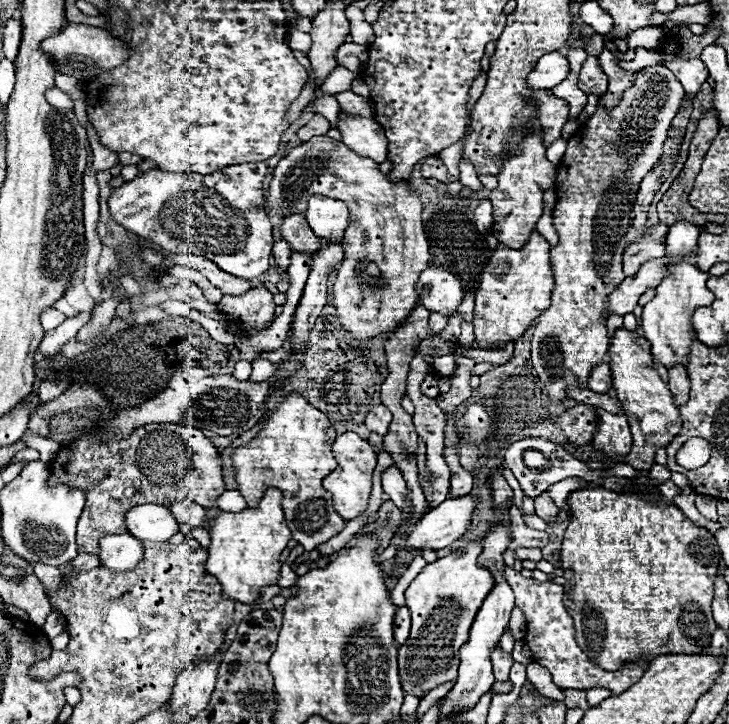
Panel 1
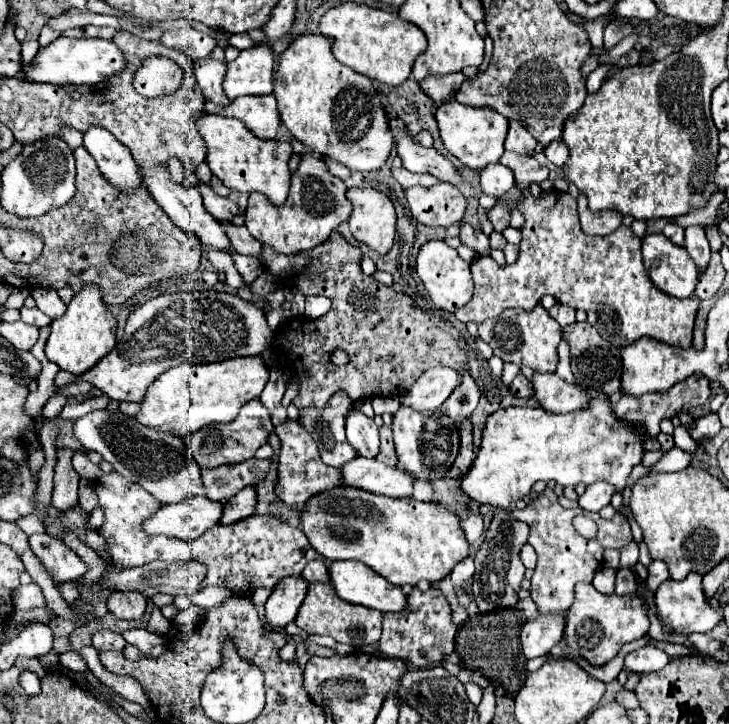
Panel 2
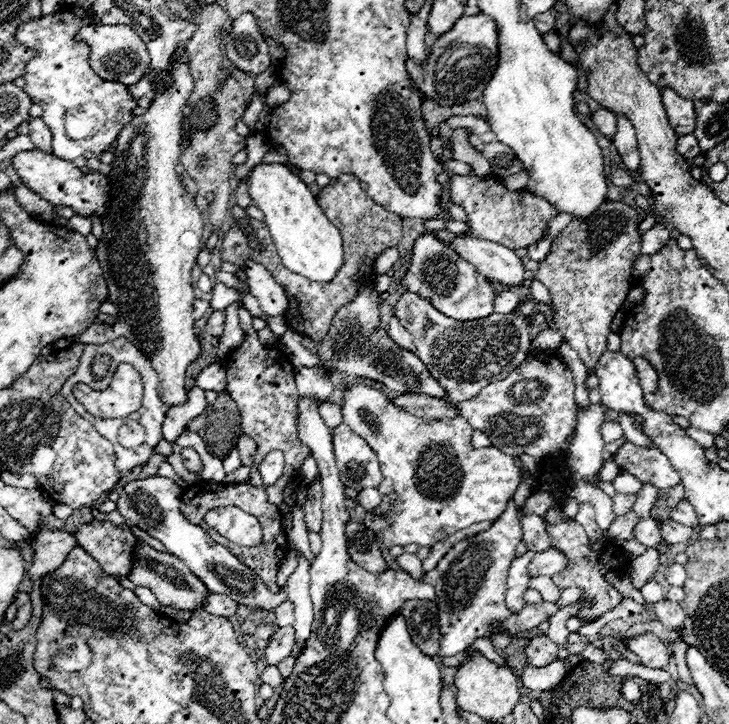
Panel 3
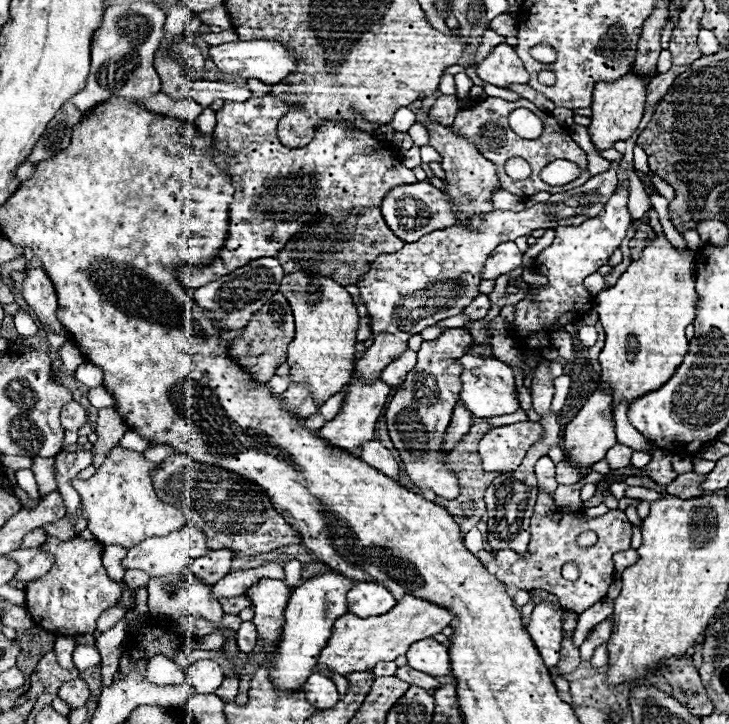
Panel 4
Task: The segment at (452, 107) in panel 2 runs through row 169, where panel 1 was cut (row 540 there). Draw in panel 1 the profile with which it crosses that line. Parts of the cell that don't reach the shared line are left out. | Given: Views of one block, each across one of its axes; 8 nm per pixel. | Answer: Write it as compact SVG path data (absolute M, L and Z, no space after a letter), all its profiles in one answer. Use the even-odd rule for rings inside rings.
M482 538L468 542L466 548L430 562L406 588L406 606L412 612L412 632L398 650L398 666L402 688L416 696L428 694L432 688L456 680L458 650L468 642L468 632L484 598L494 588L494 576L486 566L478 564Z

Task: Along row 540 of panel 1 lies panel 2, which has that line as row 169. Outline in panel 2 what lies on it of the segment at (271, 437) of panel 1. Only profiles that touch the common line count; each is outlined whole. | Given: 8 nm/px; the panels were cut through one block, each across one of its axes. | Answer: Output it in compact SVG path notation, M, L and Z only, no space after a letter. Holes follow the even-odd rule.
M304 154L298 170L292 174L292 186L286 204L282 208L270 208L270 202L262 194L252 192L244 210L244 218L250 234L262 244L280 254L300 254L326 242L328 236L350 218L350 208L352 206L346 198L344 182L326 170L322 158Z

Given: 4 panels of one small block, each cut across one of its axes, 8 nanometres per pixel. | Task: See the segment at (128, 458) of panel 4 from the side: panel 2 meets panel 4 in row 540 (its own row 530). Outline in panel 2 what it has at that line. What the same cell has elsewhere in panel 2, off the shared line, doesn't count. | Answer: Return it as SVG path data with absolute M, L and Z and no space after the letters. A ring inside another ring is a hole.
M110 472L110 474L104 474L102 480L96 482L96 494L98 494L98 504L104 508L104 514L106 514L104 524L98 532L106 538L108 552L114 564L122 568L130 568L130 566L142 566L154 560L166 560L166 562L194 560L188 542L170 540L168 536L150 538L142 532L142 528L138 528L138 524L142 524L142 520L146 520L150 512L156 512L162 506L156 500L152 500L152 496L144 488L138 488L138 484L126 480L124 476L118 476L116 472Z

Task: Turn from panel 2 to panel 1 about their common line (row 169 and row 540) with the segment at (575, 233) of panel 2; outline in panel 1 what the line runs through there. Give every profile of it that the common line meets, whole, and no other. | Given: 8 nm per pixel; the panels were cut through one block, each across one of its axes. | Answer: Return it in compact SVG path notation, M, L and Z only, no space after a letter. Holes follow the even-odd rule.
M516 504L510 506L510 510L508 510L508 520L510 520L510 534L512 534L512 540L510 540L510 544L508 544L508 550L504 552L504 564L513 568L516 548L542 548L548 542L548 534L527 527L522 518L522 514L520 514L520 510L516 508Z

